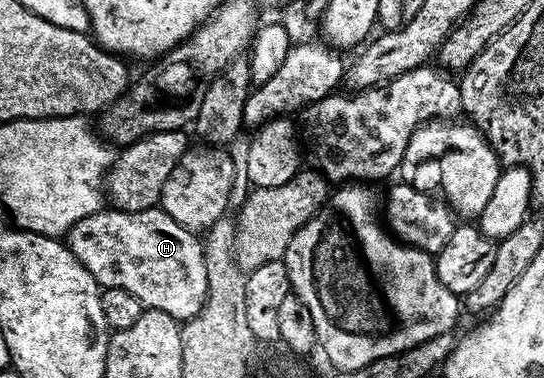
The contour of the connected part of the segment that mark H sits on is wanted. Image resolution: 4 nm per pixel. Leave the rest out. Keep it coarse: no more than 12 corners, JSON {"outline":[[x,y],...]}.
{"outline":[[156,206],[69,233],[100,288],[180,322],[207,305],[203,240]]}

